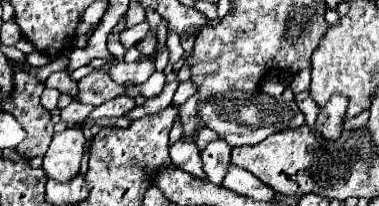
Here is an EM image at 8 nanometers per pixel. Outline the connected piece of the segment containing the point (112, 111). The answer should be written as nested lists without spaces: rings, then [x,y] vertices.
[[[122,95],[122,97],[116,97],[108,103],[102,103],[100,107],[96,107],[88,119],[96,121],[96,119],[102,119],[102,117],[124,117],[128,115],[130,111],[134,109],[134,99]]]

